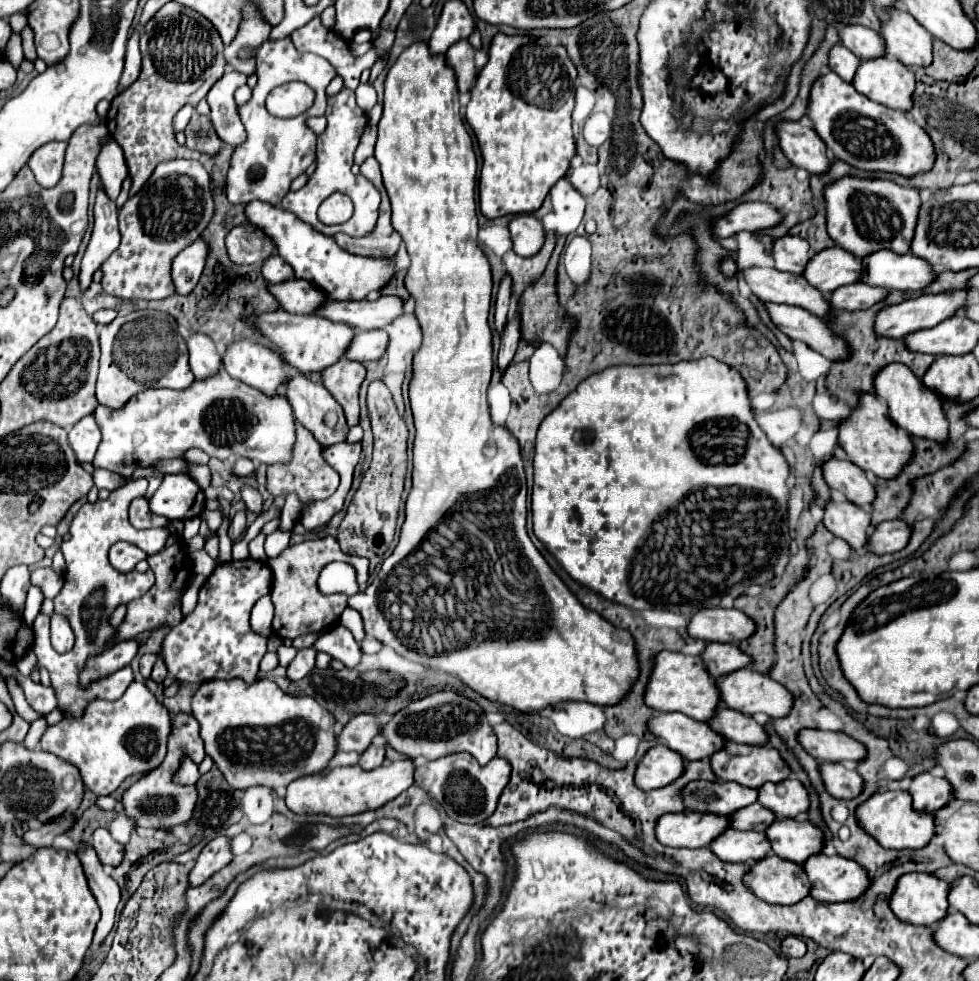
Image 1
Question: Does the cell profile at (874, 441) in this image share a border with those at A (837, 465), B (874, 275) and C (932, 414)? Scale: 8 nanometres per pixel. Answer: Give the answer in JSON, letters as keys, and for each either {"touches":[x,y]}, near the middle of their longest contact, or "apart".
{"A":{"touches":[859,467]},"B":"apart","C":{"touches":[889,415]}}

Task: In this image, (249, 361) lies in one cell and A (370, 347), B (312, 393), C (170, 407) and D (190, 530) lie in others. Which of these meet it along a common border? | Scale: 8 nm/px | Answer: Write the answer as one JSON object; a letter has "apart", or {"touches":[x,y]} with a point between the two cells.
{"A":"apart","B":{"touches":[286,385]},"C":{"touches":[251,385]},"D":"apart"}

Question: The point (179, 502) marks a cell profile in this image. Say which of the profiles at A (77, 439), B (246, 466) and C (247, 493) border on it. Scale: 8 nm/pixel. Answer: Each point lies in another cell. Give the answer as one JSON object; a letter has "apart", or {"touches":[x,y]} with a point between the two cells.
{"A":"apart","B":"apart","C":"apart"}

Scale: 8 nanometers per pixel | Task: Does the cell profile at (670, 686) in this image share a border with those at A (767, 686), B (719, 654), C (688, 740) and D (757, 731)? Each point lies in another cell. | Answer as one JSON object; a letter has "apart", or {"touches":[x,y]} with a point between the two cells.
{"A":{"touches":[718,691]},"B":{"touches":[706,668]},"C":{"touches":[685,714]},"D":{"touches":[714,711]}}

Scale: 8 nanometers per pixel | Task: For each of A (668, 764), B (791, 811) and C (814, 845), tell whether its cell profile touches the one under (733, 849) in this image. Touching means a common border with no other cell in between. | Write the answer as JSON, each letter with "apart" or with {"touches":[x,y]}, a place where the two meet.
{"A":"apart","B":"apart","C":{"touches":[767,841]}}

